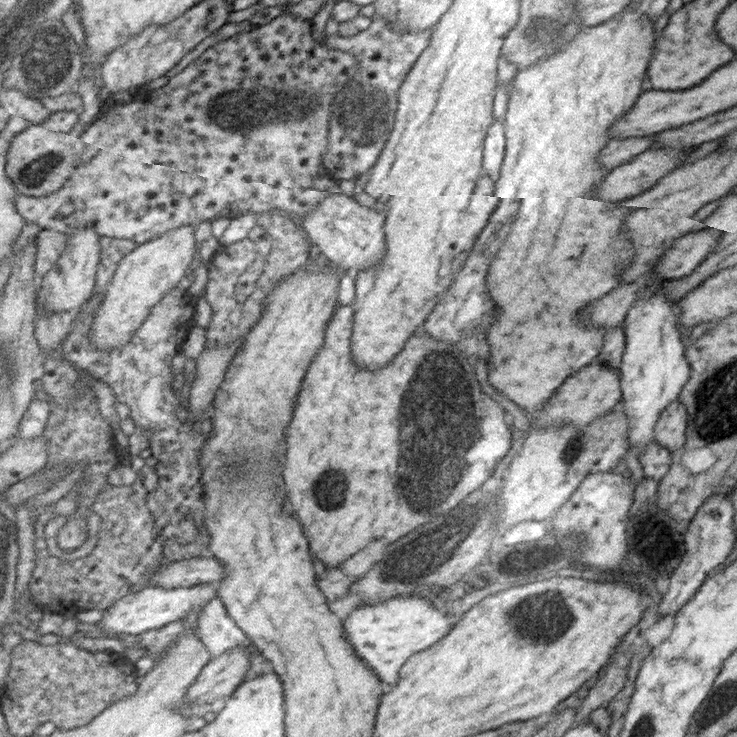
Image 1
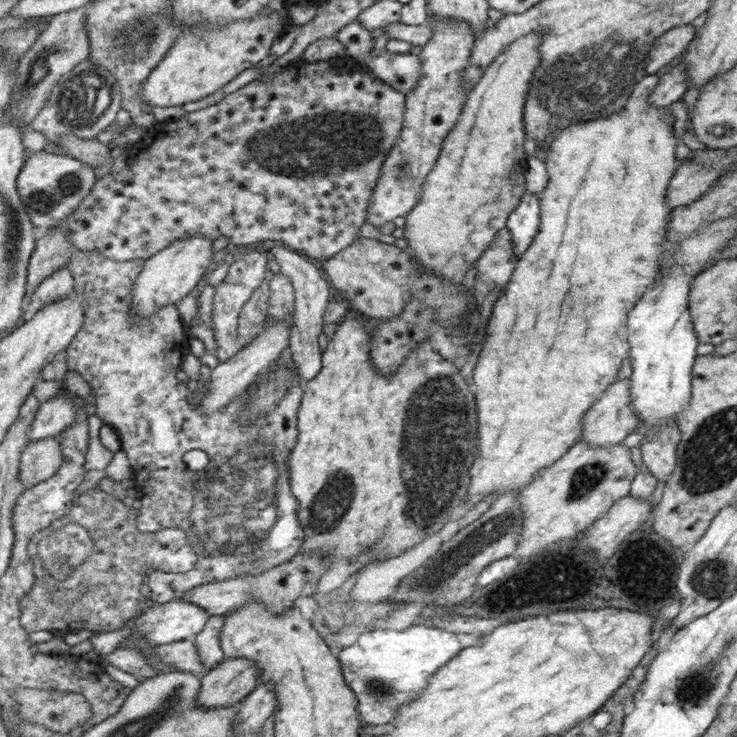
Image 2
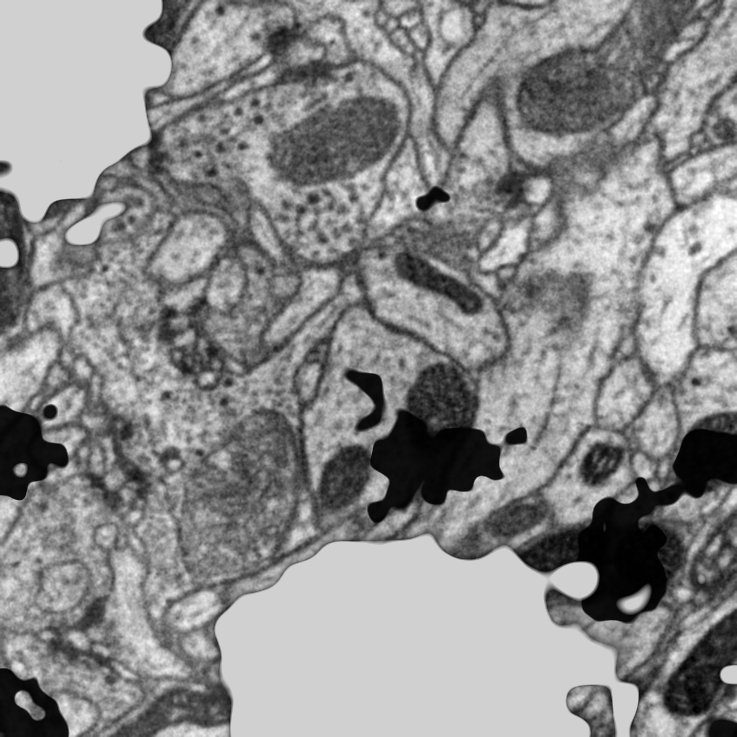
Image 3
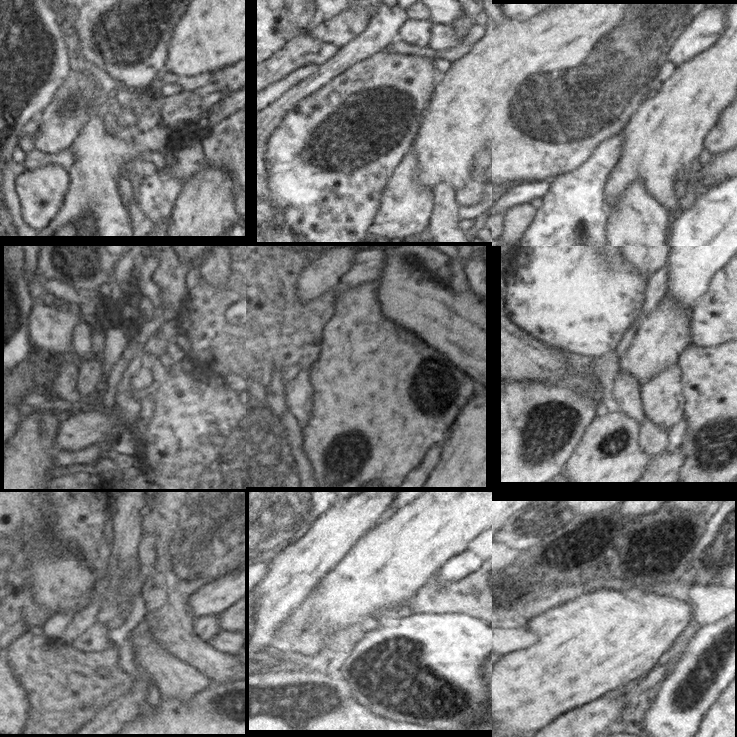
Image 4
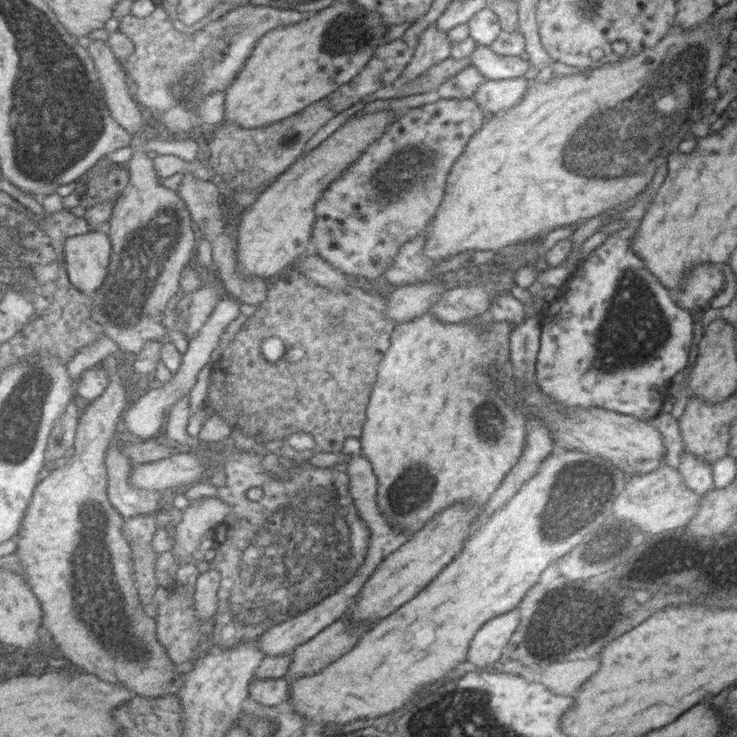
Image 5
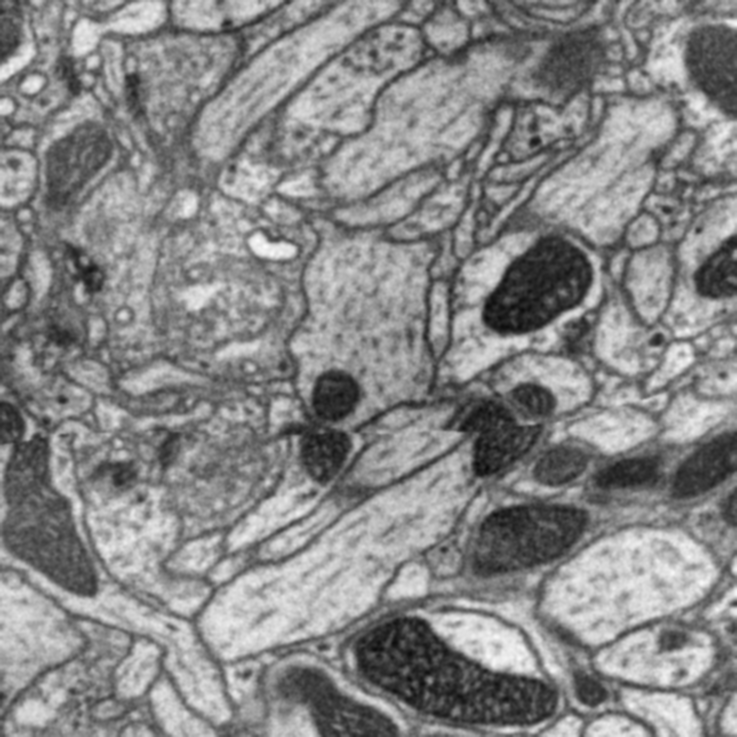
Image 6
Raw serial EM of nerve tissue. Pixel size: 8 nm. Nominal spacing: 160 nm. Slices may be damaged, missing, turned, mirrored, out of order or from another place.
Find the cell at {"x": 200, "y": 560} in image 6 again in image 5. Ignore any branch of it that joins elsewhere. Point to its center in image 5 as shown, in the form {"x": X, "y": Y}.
{"x": 212, "y": 701}

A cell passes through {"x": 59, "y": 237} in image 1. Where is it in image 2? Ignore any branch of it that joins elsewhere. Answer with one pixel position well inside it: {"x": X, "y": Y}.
{"x": 59, "y": 287}

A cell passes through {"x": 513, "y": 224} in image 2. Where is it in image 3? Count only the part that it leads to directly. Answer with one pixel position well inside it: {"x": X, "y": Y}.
{"x": 511, "y": 246}

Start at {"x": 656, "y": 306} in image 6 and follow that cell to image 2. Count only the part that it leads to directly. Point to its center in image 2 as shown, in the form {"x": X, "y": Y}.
{"x": 609, "y": 422}

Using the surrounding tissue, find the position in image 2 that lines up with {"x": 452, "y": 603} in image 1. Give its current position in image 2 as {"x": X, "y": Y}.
{"x": 441, "y": 640}

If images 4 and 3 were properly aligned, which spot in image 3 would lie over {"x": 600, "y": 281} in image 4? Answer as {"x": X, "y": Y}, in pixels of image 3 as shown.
{"x": 591, "y": 291}

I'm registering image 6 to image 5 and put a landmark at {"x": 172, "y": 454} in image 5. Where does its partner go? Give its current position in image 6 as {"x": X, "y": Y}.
{"x": 91, "y": 367}

